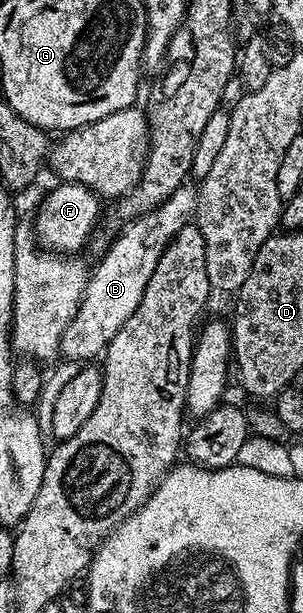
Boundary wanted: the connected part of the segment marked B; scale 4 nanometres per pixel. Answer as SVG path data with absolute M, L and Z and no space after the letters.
M176 189L157 209L134 216L134 221L122 231L121 237L115 238L113 246L102 255L97 269L95 265L89 274L89 282L83 299L75 311L75 319L71 319L67 331L63 331L61 336L60 356L64 360L87 363L92 359L100 358L111 343L111 339L115 339L119 327L123 327L123 323L127 323L127 319L135 315L135 307L139 307L139 299L143 299L143 291L147 291L147 283L151 280L151 274L155 271L156 265L159 264L159 255L163 255L169 241L175 239L175 235L184 227L181 221L183 217L179 215L179 199L181 195Z

